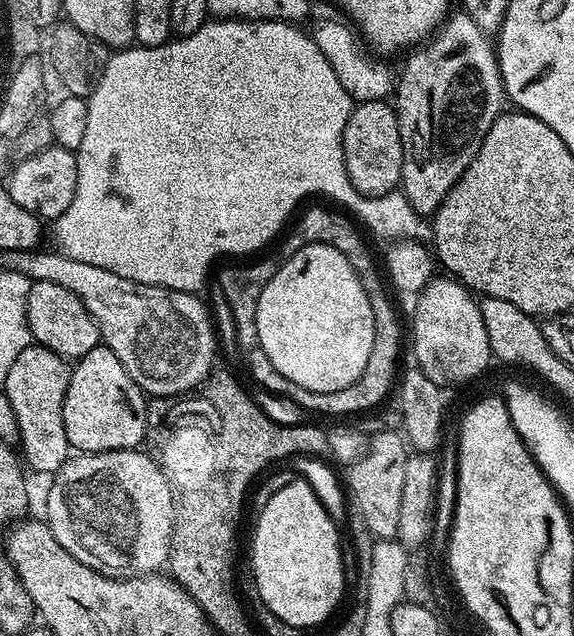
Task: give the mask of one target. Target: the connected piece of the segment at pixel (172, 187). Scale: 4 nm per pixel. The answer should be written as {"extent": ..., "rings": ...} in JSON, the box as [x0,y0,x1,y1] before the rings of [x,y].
{"extent":[52,18,432,294],"rings":[[[210,18],[204,26],[200,26],[200,30],[187,36],[171,38],[160,46],[117,49],[107,59],[104,74],[96,90],[86,100],[88,127],[76,149],[76,194],[72,194],[68,210],[64,210],[64,214],[52,221],[53,247],[68,258],[76,258],[76,262],[92,262],[92,266],[112,270],[112,274],[120,274],[120,278],[128,278],[132,282],[198,294],[206,284],[210,267],[211,272],[215,267],[214,259],[217,256],[242,258],[245,257],[242,256],[245,252],[254,252],[257,248],[264,247],[285,226],[286,219],[293,214],[294,207],[305,196],[327,196],[328,199],[335,200],[330,201],[335,205],[343,204],[338,206],[345,209],[367,233],[375,232],[380,239],[386,240],[385,242],[394,242],[399,238],[429,237],[432,232],[431,225],[422,221],[425,220],[423,213],[415,212],[406,195],[400,190],[383,196],[365,196],[356,190],[356,186],[352,186],[344,162],[344,126],[348,126],[348,118],[355,103],[348,90],[340,86],[336,70],[332,70],[328,58],[324,58],[324,54],[320,52],[320,46],[316,46],[313,35],[288,20]]]}

